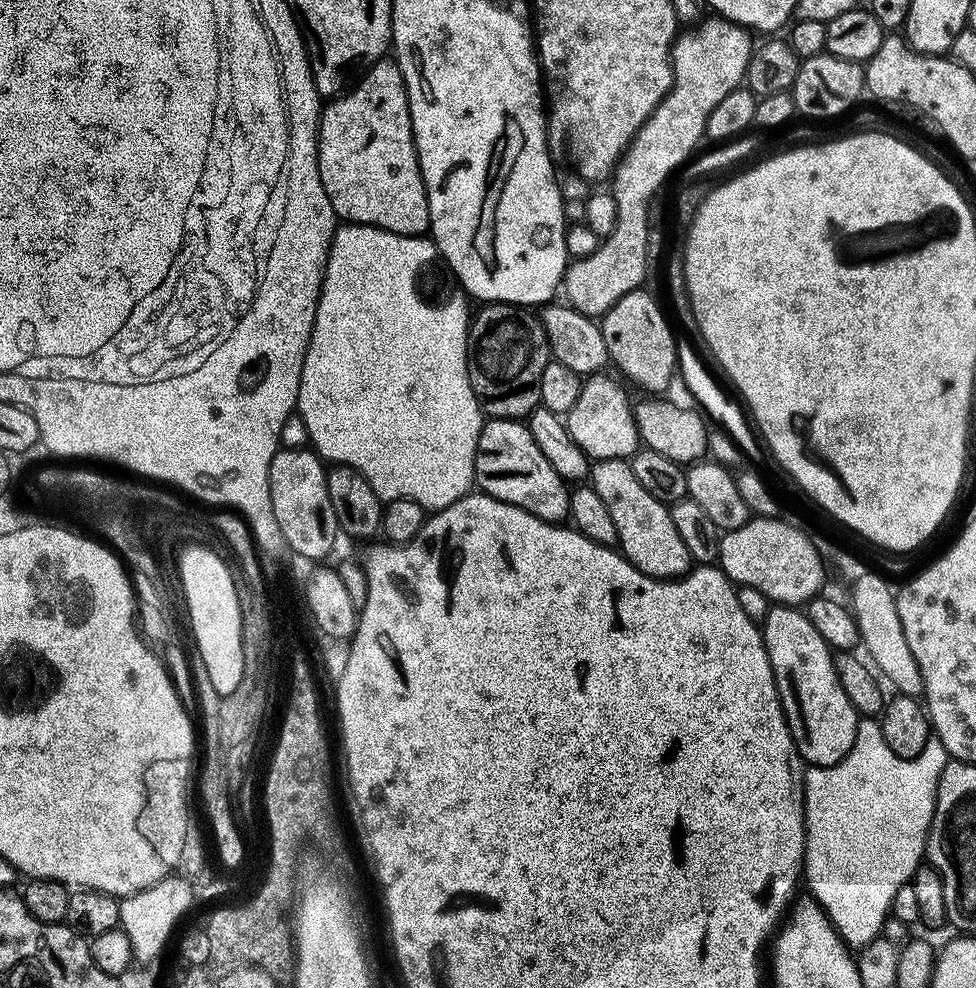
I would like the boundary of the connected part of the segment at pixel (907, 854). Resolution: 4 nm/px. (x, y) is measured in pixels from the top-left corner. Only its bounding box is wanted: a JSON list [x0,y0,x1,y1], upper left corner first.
[803,718,949,950]

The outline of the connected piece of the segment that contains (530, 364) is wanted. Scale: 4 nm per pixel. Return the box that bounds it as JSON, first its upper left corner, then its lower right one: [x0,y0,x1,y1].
[468,304,553,421]

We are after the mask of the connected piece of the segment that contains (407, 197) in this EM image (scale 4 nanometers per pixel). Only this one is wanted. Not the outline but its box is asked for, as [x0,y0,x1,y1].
[320,58,432,237]

